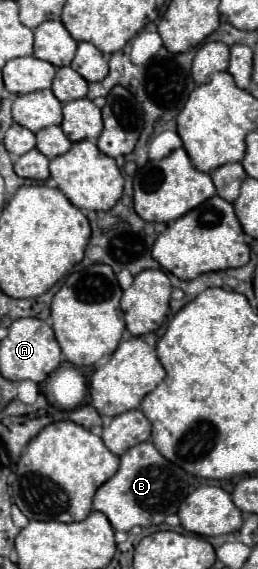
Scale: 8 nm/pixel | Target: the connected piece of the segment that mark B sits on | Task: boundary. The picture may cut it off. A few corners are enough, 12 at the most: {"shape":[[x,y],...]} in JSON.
{"shape":[[140,442],[98,488],[114,530],[162,524],[190,476]]}

